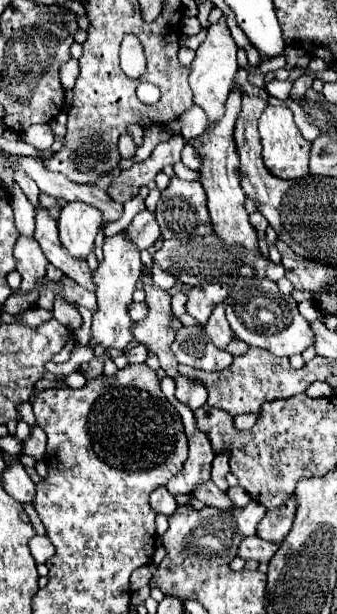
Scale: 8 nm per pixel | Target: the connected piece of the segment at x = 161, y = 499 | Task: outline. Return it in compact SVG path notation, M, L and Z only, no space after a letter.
M159 486L157 490L153 490L153 492L151 492L149 502L151 502L151 508L153 508L155 512L165 514L165 516L171 516L171 514L173 514L173 510L177 508L175 498L165 490L165 486Z

